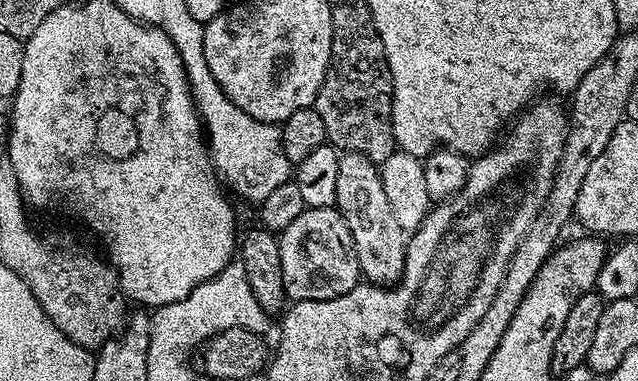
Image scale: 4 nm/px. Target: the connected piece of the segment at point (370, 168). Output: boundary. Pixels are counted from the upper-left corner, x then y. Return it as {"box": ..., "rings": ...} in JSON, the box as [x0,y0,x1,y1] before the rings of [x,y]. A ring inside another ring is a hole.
{"box":[335,151,409,285],"rings":[[[352,151],[340,154],[335,207],[343,214],[345,225],[349,225],[362,278],[372,285],[394,285],[400,282],[409,239],[401,221],[393,217],[393,208],[389,206],[389,197],[385,197],[377,164]]]}

